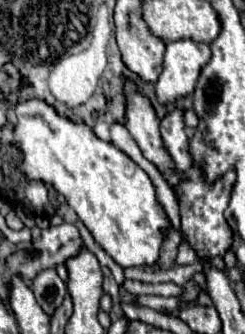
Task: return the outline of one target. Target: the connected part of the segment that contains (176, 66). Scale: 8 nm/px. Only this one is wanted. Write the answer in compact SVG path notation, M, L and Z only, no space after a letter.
M193 40L169 42L163 60L163 72L155 84L157 102L167 106L193 94L199 72L209 62L209 58L209 44Z

